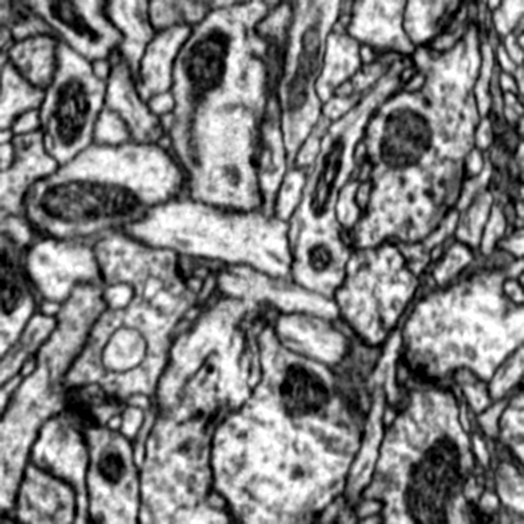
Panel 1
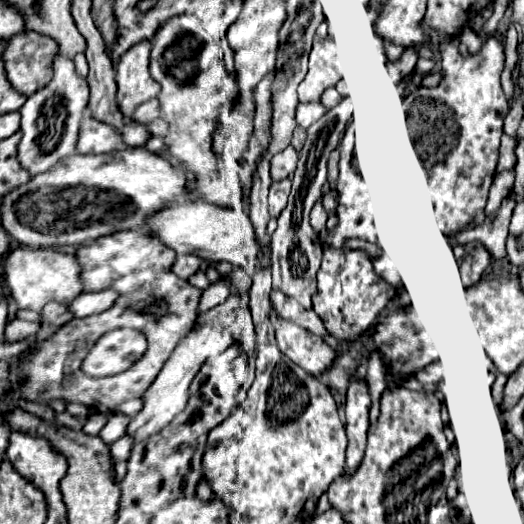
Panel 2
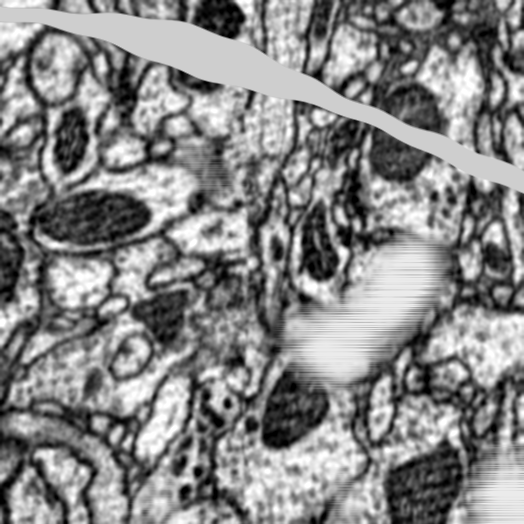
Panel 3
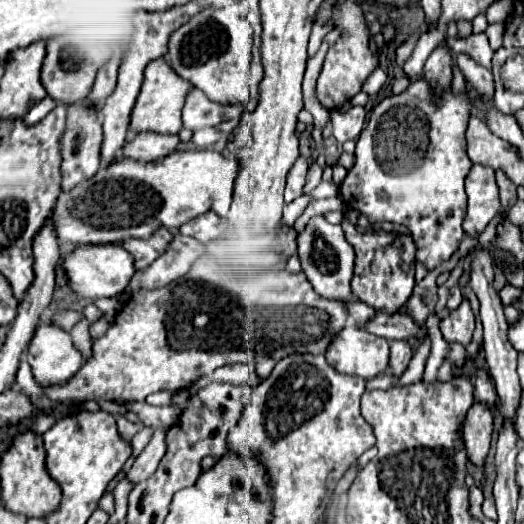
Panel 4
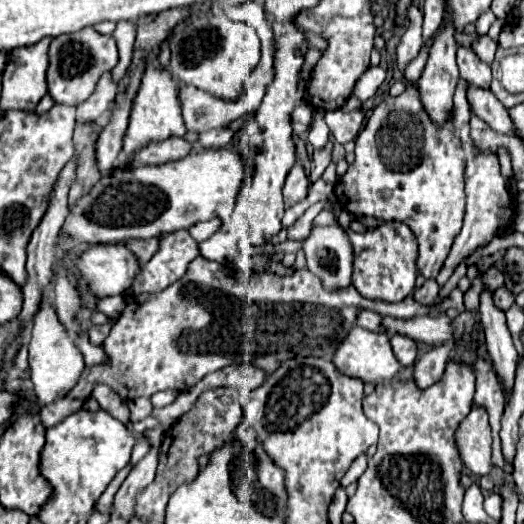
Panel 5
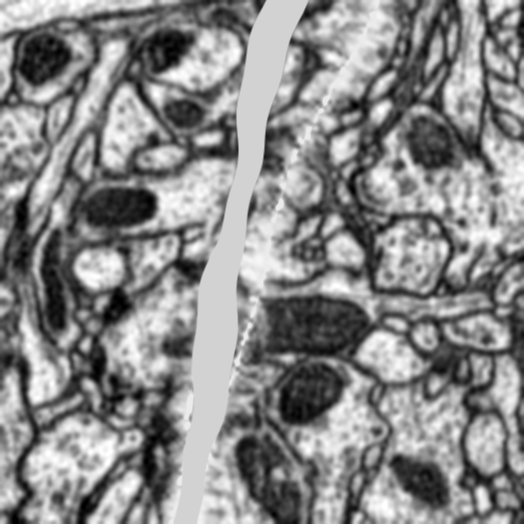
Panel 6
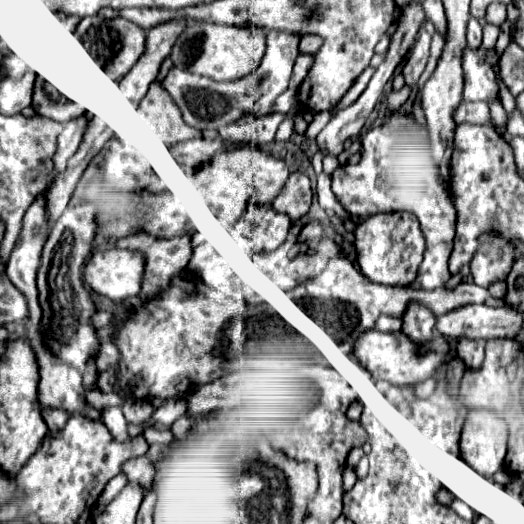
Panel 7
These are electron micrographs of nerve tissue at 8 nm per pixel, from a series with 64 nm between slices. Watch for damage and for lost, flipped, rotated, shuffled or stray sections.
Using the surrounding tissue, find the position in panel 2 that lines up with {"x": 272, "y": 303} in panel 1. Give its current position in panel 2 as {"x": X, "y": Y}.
{"x": 262, "y": 305}

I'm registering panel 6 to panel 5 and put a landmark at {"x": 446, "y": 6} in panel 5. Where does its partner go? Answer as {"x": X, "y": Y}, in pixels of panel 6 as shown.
{"x": 469, "y": 5}

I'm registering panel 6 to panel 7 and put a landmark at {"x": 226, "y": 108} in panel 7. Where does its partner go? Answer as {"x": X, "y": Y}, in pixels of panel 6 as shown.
{"x": 204, "y": 115}

